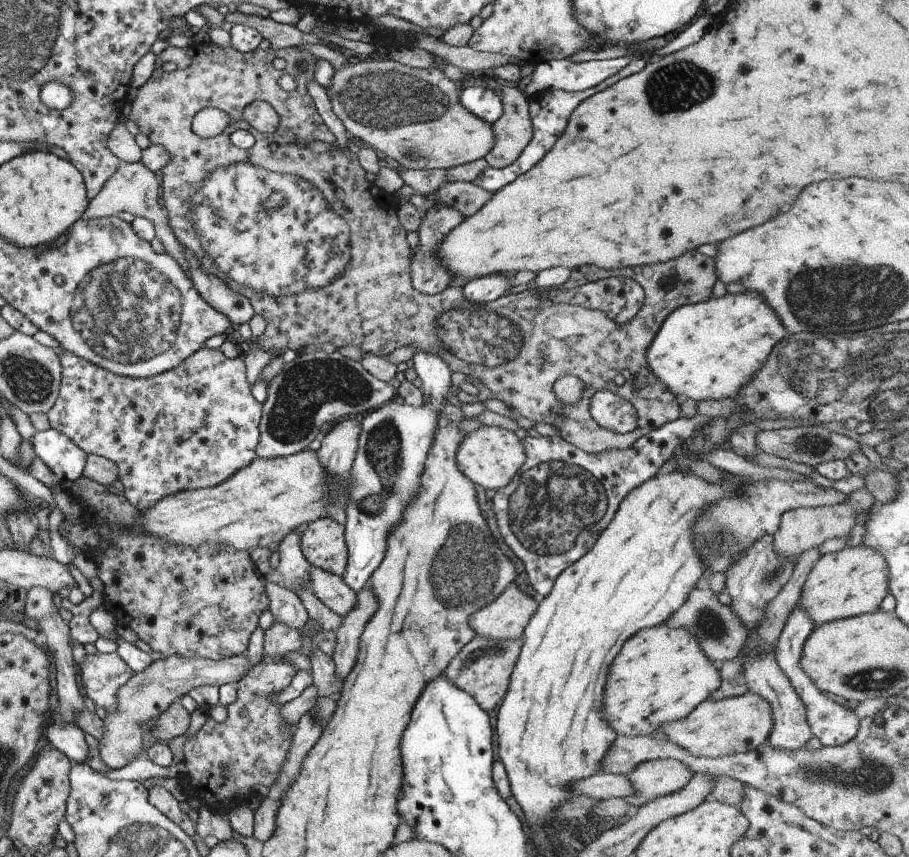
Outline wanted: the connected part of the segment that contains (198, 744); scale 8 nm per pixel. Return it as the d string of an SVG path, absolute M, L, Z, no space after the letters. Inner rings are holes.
M263 660L259 664L255 664L251 667L250 672L241 678L237 686L237 700L225 706L226 721L217 722L208 714L202 728L185 740L183 762L186 771L183 784L187 789L188 798L183 805L188 810L198 812L202 808L209 808L224 813L226 809L232 810L241 804L248 804L250 798L255 796L255 785L272 788L274 782L278 782L278 772L282 770L282 764L286 762L286 754L290 754L292 742L289 735L293 733L293 728L280 715L280 707L270 705L270 700L292 684L296 672L294 666L288 662ZM191 799L197 800L200 806L194 808L190 804Z

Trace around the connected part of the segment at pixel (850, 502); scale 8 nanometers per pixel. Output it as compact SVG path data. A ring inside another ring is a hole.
M864 486L860 490L851 492L848 500L838 506L800 507L796 510L786 510L780 516L780 526L773 535L774 550L776 554L784 554L786 558L798 559L804 551L816 548L830 538L844 538L851 534L858 523L856 520L858 512L869 510L875 504L876 500L872 492Z

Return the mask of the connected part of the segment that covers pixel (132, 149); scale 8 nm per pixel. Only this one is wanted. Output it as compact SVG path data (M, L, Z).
M130 104L123 105L120 116L122 120L110 132L110 138L108 138L108 150L118 157L122 164L137 163L141 160L143 153L143 150L140 149L140 146L138 146L134 139L135 136L132 136L132 133L126 128L130 108Z

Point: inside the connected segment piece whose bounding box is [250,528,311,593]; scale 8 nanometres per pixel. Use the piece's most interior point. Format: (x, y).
(293, 572)

